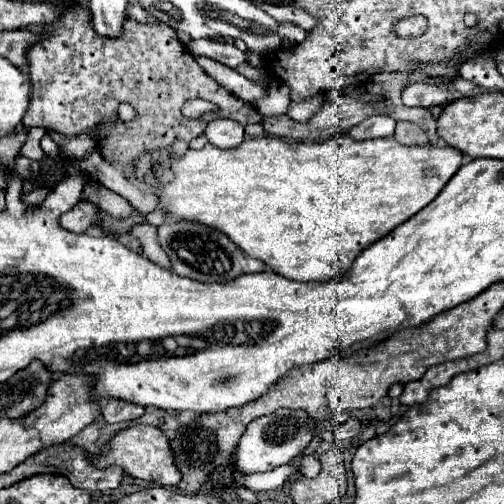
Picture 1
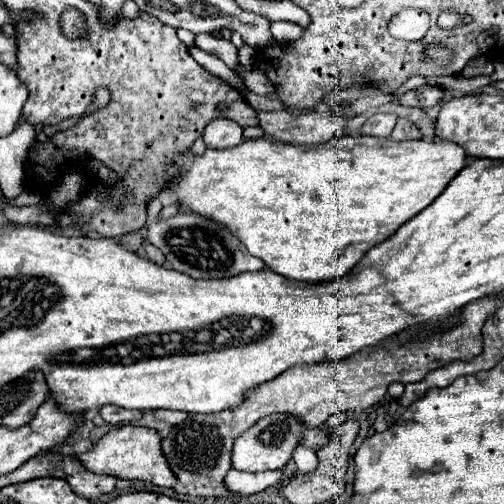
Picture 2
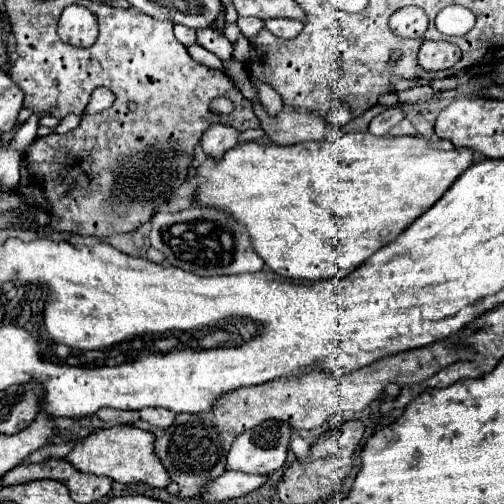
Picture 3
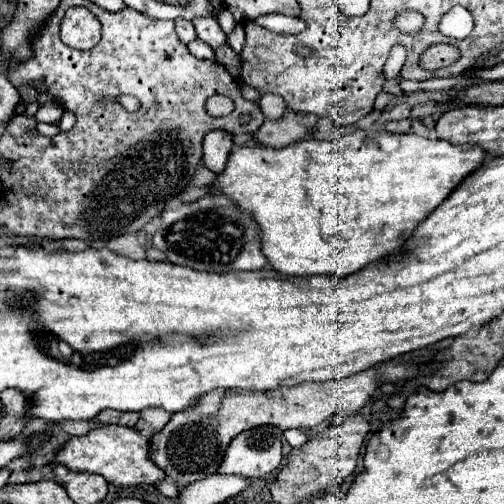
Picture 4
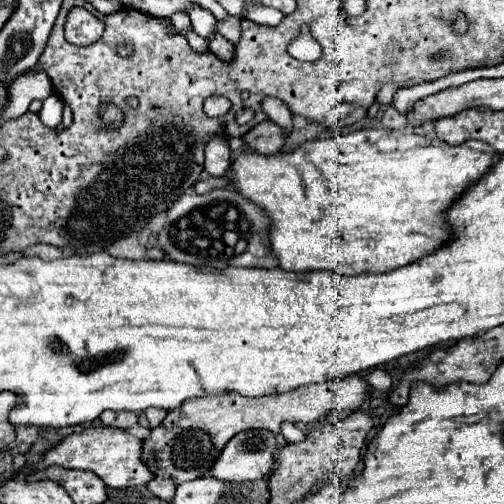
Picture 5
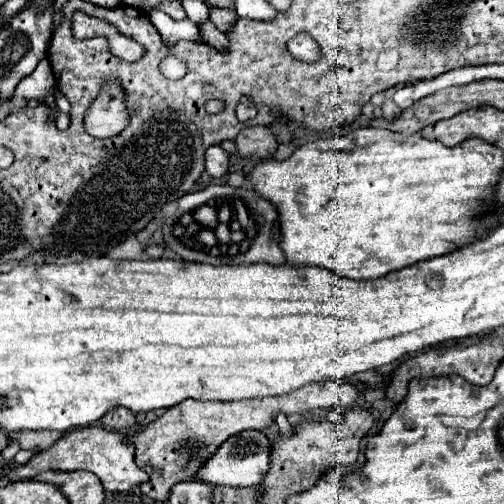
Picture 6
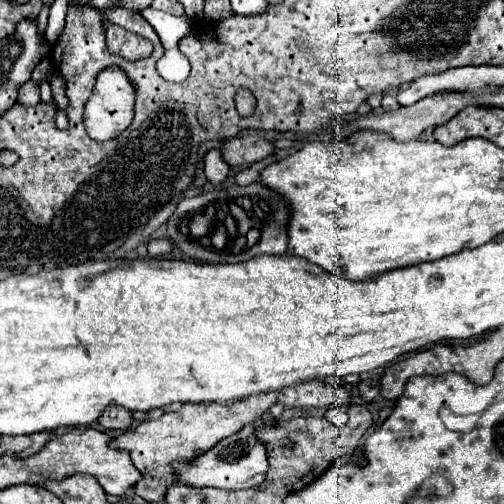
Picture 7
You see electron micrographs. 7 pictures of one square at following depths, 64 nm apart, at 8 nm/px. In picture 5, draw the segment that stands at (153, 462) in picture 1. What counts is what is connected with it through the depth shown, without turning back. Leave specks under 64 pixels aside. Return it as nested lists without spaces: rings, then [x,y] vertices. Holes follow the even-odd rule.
[[[90,426],[80,434],[66,436],[58,445],[48,450],[44,454],[44,460],[34,466],[34,472],[52,465],[90,470],[96,476],[100,476],[108,488],[132,488],[132,486],[146,484],[152,480],[152,472],[144,464],[140,464],[140,448],[142,448],[142,440],[128,434],[126,430]]]

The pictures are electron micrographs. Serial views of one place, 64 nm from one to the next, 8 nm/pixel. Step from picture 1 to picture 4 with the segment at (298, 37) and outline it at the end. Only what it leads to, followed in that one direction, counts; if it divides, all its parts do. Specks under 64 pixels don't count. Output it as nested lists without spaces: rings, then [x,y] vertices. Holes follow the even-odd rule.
[[[262,14],[254,22],[258,22],[260,26],[272,32],[280,32],[280,34],[298,34],[306,28],[304,20],[296,20],[296,18],[292,20],[290,16],[284,16],[284,14]]]

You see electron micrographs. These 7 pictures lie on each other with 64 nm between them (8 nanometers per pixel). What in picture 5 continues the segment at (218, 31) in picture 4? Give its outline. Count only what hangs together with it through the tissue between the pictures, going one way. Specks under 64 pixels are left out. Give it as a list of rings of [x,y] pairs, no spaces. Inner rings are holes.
[[[192,4],[192,8],[188,8],[188,16],[192,22],[192,28],[202,36],[202,38],[210,38],[210,34],[216,30],[216,18],[212,16],[210,10],[204,10],[198,4]]]

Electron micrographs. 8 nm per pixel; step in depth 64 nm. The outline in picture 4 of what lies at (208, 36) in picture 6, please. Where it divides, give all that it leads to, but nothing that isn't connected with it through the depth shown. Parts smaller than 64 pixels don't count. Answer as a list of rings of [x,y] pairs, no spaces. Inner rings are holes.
[[[226,44],[224,48],[216,48],[214,50],[216,52],[216,60],[222,64],[222,66],[226,66],[226,70],[232,74],[232,76],[238,76],[238,72],[240,72],[240,58],[238,58],[238,54]]]

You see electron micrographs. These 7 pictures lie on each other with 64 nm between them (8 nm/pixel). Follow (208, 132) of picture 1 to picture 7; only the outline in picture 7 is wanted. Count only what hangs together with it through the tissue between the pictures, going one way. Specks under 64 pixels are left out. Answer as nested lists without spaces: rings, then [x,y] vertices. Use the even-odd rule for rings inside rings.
[[[214,148],[214,150],[210,150],[210,152],[206,154],[204,162],[206,162],[204,172],[206,172],[206,178],[208,178],[208,182],[210,182],[210,184],[220,186],[222,182],[226,182],[230,168],[228,168],[228,164],[222,160],[222,156],[220,156],[220,152],[218,152],[216,148]]]

